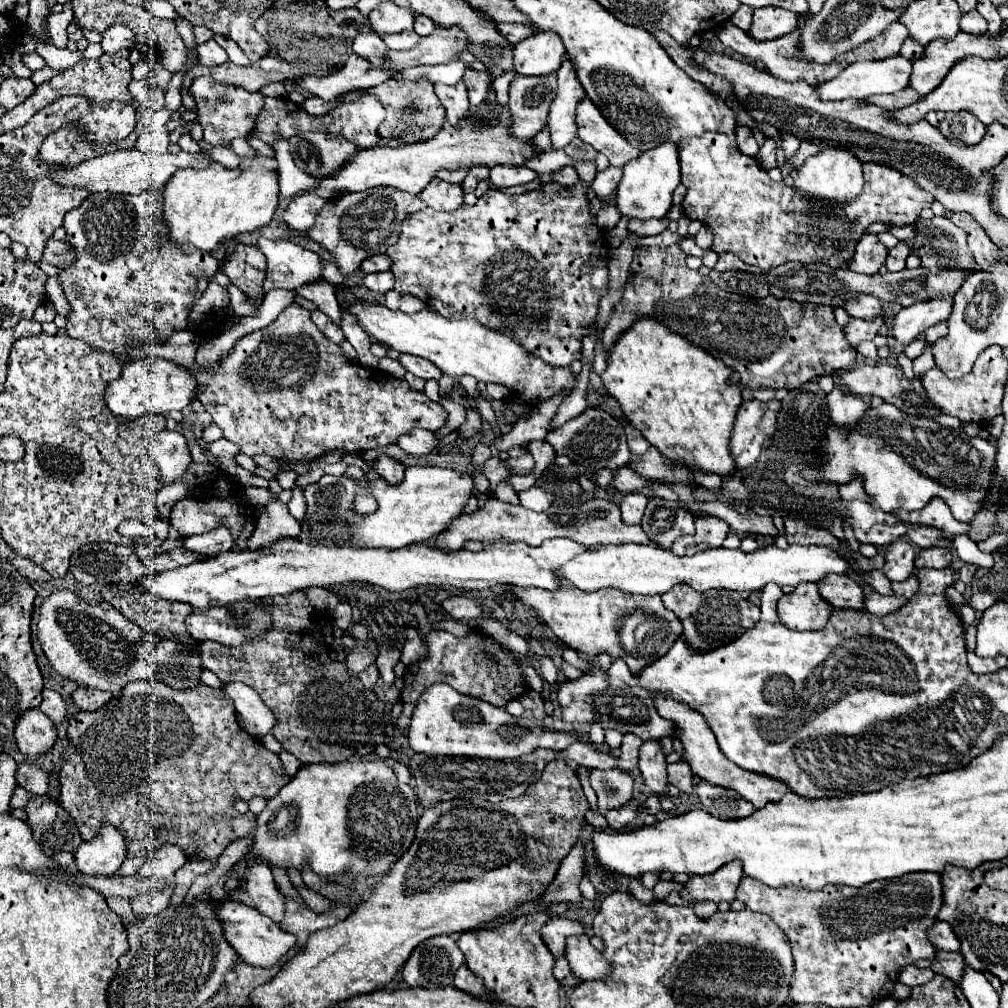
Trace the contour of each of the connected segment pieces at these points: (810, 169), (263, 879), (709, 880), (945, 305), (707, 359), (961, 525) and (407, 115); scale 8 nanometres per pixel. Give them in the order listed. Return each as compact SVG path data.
M821 150L815 156L809 156L803 166L797 168L797 178L795 178L795 186L811 196L819 196L819 198L829 198L829 200L837 200L837 202L853 202L861 188L863 188L863 172L861 172L861 162L849 152L849 150Z
M247 862L245 866L245 878L247 878L247 894L251 898L251 904L265 916L269 916L275 922L283 920L285 910L285 898L275 888L275 880L271 874L271 868L265 862Z
M731 862L719 868L715 874L691 876L681 894L689 902L695 900L713 900L715 904L723 900L733 902L741 878L743 878L743 862Z
M937 296L927 302L915 302L907 308L903 308L895 320L893 320L893 338L907 346L917 336L921 336L929 326L935 326L937 322L945 322L953 308L953 296Z
M641 318L639 322L635 322L635 326L629 326L627 332L623 332L619 336L619 340L613 344L613 348L609 350L609 356L607 356L607 368L605 372L601 374L601 380L603 380L603 386L605 390L609 392L611 398L615 398L625 414L625 418L669 460L679 460L683 464L689 464L689 466L699 466L699 470L703 472L713 472L713 474L719 474L721 478L727 478L733 470L735 470L735 464L733 464L733 458L729 454L729 438L731 438L731 430L733 430L733 422L735 422L735 414L737 414L737 408L739 404L743 402L741 400L741 386L739 384L729 384L729 374L733 370L727 368L721 360L713 358L709 352L705 352L703 348L699 348L697 344L681 338L681 334L669 330L667 326L663 326L661 322L655 322L651 318Z
M933 498L923 510L919 512L905 512L905 510L897 510L897 516L903 522L909 524L923 524L923 526L933 526L937 530L941 530L941 536L945 540L953 540L959 534L967 534L969 526L965 522L957 522L951 514L951 510L945 506L945 502L941 502L939 498Z
M391 78L385 84L367 90L371 94L377 94L381 104L387 110L385 122L379 126L379 136L385 140L399 140L401 144L415 144L415 142L425 142L433 138L439 128L445 122L445 110L443 104L435 98L433 84L427 78L415 78L415 80L399 80Z

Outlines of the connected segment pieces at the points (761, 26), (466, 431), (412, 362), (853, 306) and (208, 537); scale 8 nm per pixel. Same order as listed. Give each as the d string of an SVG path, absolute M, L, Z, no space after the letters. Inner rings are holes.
M755 8L753 22L749 28L751 38L757 42L775 40L779 36L789 34L797 26L797 14L783 8Z
M467 408L467 422L459 428L459 436L461 438L471 438L481 430L481 416L479 412L473 412Z
M401 354L399 362L405 366L405 370L413 372L415 376L419 376L419 378L423 378L423 380L431 380L431 378L433 378L433 380L439 380L439 378L443 376L443 372L441 372L439 368L435 368L433 362L427 362L427 360L423 360L423 358L415 358L415 356L411 356L411 354Z
M857 294L855 298L847 300L847 302L843 304L843 308L845 308L847 314L853 316L853 318L871 320L871 318L875 318L875 316L881 314L883 302L879 302L879 298L869 296L869 294Z
M223 526L223 528L211 530L207 534L185 538L185 548L191 552L207 554L207 556L217 556L217 554L229 552L233 548L233 538L231 538L231 532L227 532L227 526Z

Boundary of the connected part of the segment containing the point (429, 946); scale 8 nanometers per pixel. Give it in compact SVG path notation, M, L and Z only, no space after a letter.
M449 936L423 940L403 966L403 980L409 986L445 988L453 986L453 974L465 964L463 952Z

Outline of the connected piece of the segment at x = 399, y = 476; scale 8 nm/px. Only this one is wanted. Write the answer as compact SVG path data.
M379 456L379 460L375 462L375 472L379 474L379 478L383 478L387 484L395 486L403 480L403 472L405 472L405 466L395 462L393 458L389 456Z

